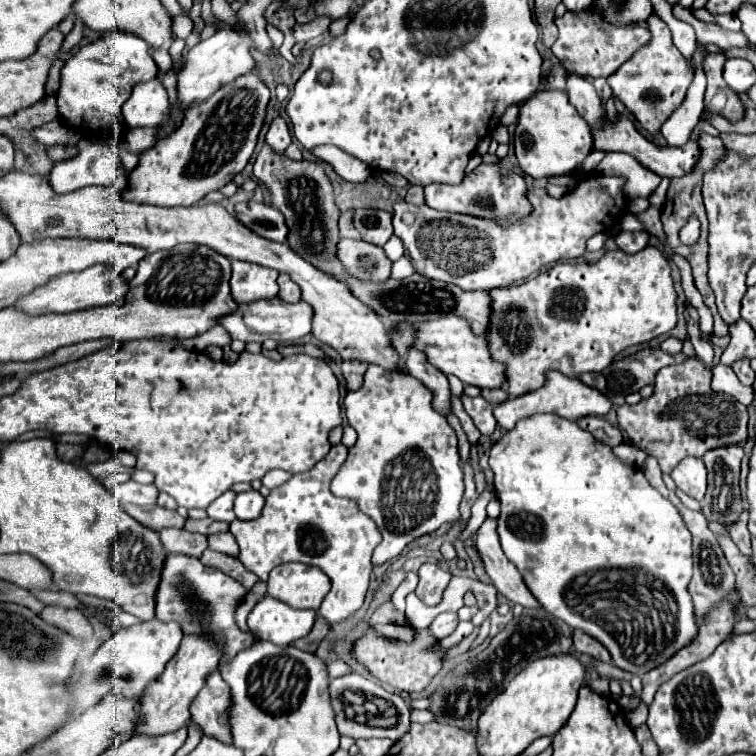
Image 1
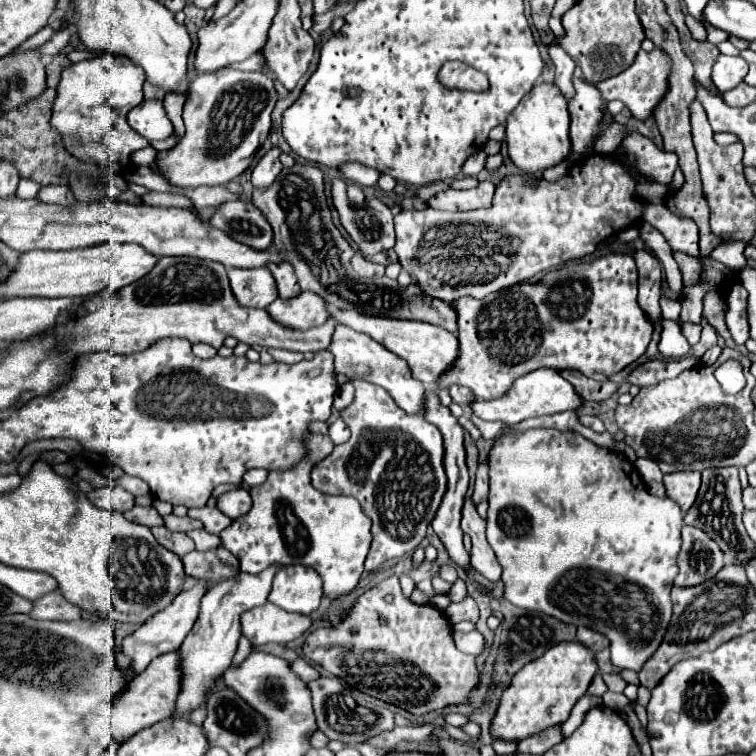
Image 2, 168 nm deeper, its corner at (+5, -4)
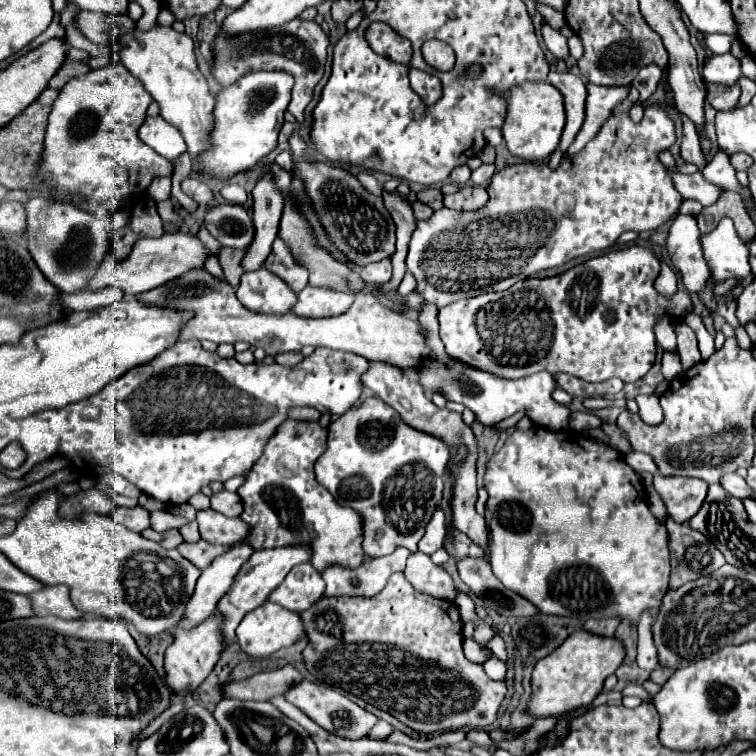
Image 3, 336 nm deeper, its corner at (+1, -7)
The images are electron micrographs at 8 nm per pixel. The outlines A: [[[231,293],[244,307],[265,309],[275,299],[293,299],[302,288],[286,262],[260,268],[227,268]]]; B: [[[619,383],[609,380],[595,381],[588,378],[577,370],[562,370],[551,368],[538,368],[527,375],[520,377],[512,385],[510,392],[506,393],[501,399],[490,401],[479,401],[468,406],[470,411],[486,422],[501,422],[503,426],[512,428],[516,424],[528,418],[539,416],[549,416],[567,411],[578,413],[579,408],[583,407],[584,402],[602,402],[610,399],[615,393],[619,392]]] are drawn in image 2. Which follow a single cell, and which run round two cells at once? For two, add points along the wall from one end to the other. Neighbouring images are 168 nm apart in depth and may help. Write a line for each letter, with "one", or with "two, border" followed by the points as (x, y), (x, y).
A: two, border (267, 266), (275, 281), (279, 297)
B: two, border (561, 372), (572, 387), (583, 402)

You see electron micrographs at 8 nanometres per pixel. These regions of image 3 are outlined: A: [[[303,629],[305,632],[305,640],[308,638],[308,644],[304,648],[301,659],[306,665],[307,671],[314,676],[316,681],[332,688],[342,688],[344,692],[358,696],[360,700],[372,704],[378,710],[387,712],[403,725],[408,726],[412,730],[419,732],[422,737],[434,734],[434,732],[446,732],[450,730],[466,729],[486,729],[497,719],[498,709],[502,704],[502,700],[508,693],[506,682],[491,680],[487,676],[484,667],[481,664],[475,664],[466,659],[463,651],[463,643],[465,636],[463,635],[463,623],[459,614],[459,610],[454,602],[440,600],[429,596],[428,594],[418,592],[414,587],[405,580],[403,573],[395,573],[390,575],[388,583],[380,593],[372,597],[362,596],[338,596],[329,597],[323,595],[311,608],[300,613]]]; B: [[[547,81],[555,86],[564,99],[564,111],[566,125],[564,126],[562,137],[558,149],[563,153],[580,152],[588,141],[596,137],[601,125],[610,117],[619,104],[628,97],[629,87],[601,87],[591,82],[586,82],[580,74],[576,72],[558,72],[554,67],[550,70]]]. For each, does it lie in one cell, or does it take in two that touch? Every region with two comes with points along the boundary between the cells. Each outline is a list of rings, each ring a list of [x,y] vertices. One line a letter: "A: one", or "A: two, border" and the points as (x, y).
A: one
B: two, border (586, 82), (583, 121), (575, 137), (566, 148), (567, 152)

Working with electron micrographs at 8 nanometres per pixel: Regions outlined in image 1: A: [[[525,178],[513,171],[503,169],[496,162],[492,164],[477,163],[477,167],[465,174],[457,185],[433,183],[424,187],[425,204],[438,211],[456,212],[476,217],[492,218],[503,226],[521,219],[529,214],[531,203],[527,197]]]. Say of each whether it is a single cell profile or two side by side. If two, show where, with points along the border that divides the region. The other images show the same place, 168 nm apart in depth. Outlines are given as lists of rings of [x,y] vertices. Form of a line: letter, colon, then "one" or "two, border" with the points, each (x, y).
A: one

